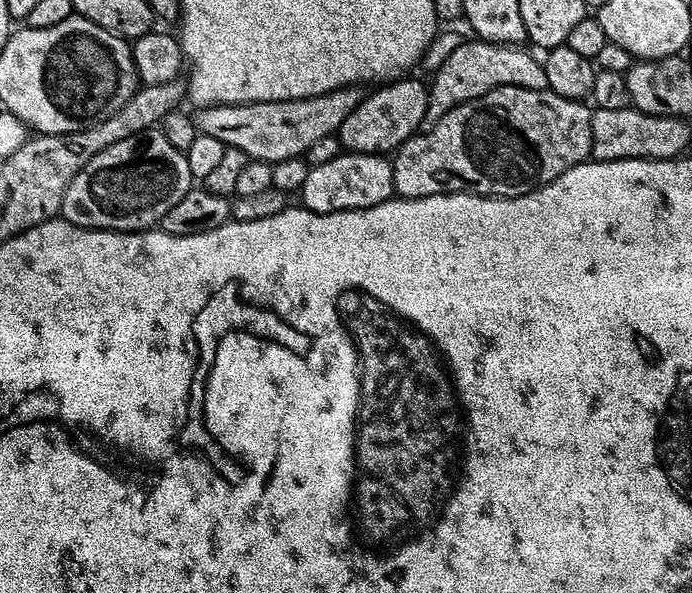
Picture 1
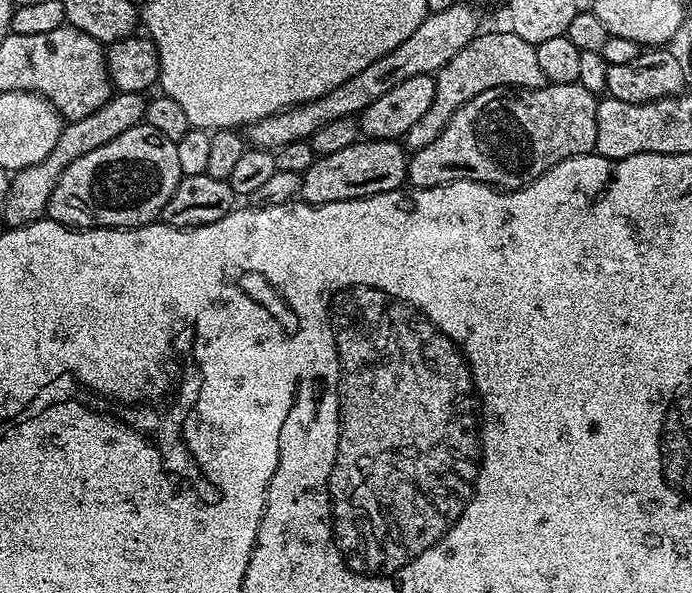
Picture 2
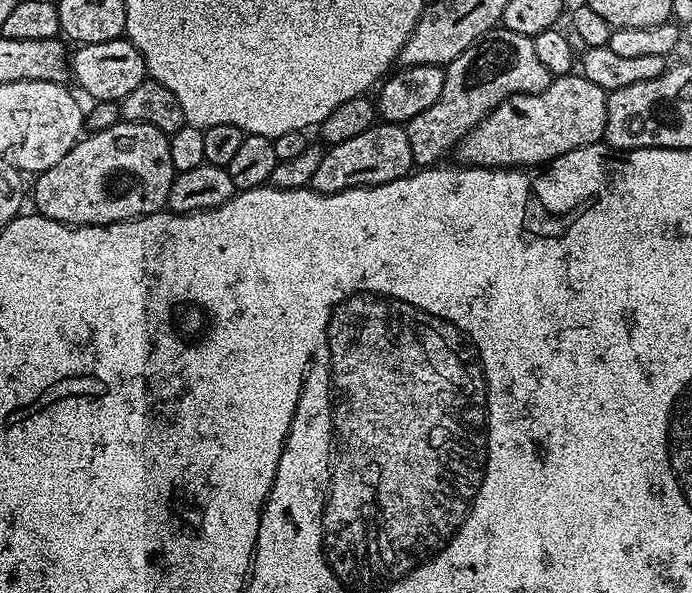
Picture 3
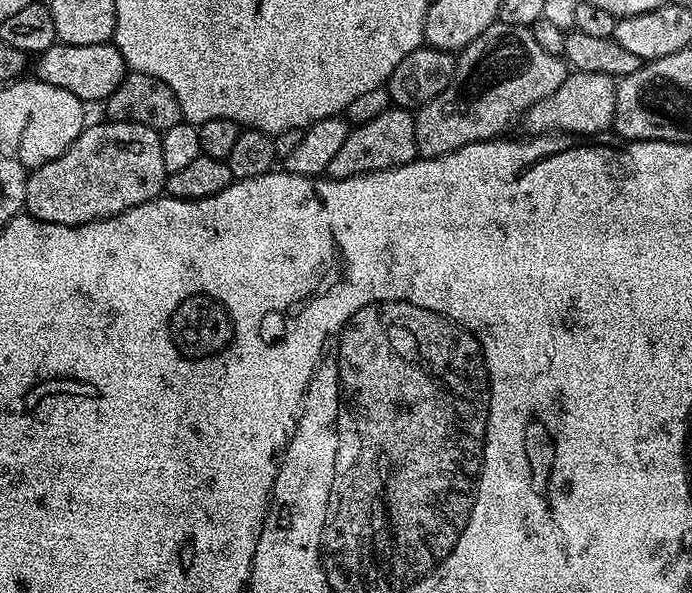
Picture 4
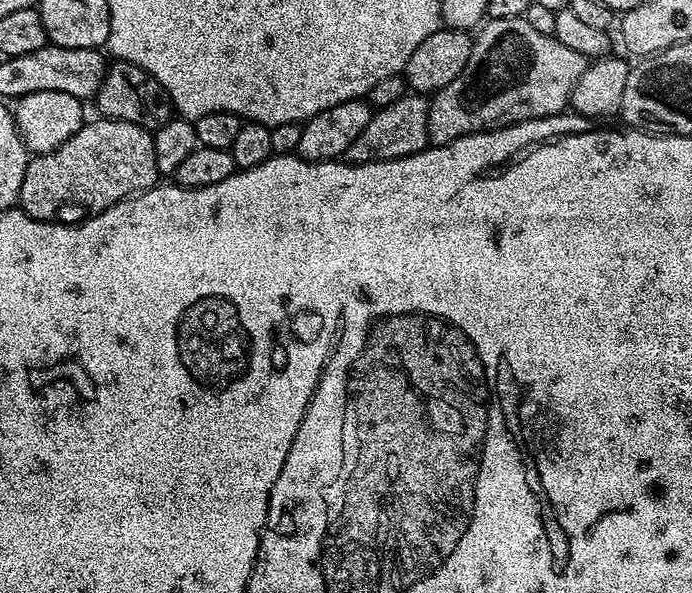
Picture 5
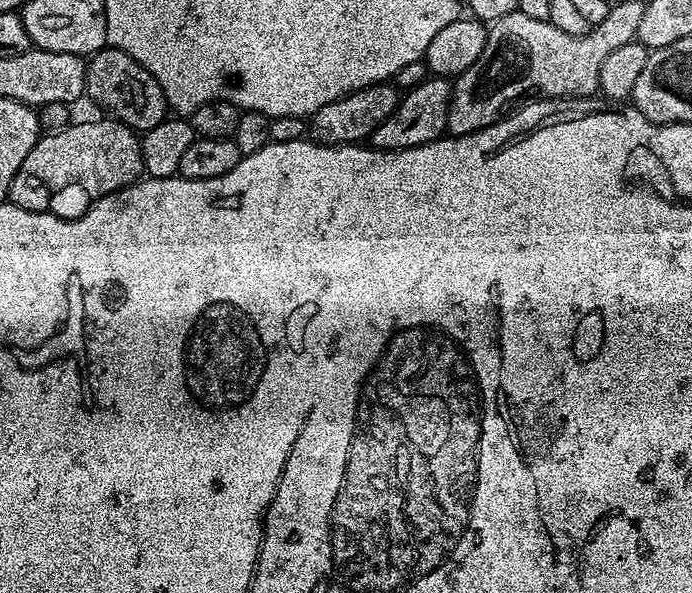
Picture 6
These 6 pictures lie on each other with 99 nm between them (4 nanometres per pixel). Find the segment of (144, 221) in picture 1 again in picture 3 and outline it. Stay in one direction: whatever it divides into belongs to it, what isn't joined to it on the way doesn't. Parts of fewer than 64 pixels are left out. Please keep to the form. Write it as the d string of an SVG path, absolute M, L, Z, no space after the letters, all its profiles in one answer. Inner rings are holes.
M117 122L109 128L93 131L91 134L85 135L77 141L75 146L70 149L69 153L66 154L64 158L59 159L54 166L51 166L51 168L45 172L39 173L39 175L35 177L36 185L34 185L33 188L31 185L30 188L30 200L36 203L35 211L41 216L58 221L59 224L70 224L73 226L79 226L81 224L113 224L116 220L136 220L140 216L149 216L150 214L161 211L161 209L167 205L172 178L176 175L174 166L170 162L168 138L169 133L158 130L154 126L130 124L127 122Z

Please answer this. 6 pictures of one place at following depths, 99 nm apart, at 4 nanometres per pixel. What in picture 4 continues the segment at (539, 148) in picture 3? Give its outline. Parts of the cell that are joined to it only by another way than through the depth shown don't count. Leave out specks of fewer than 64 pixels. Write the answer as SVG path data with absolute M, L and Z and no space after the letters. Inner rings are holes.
M569 71L568 76L550 94L534 106L530 106L522 117L525 133L556 134L552 132L577 132L580 138L596 138L599 132L613 127L612 119L616 113L617 77L610 74L590 74L589 72Z

